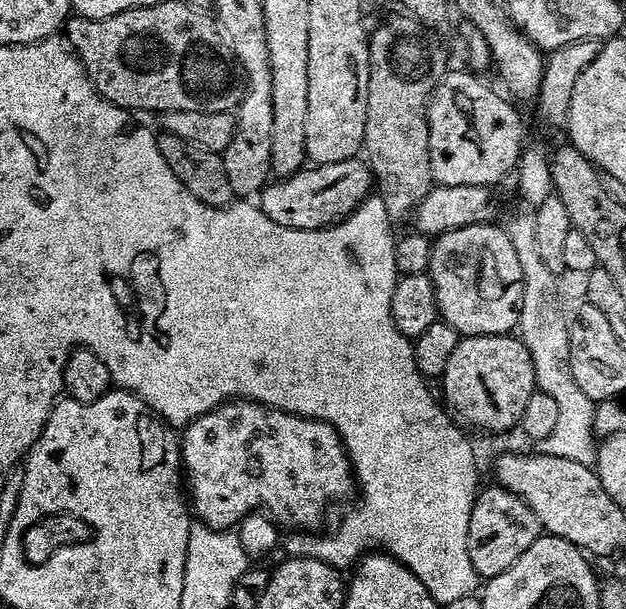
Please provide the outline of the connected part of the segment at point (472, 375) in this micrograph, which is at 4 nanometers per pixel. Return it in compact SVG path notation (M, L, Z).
M516 334L463 337L458 346L454 346L450 362L446 362L442 383L443 399L452 403L451 411L461 421L469 420L474 427L485 428L488 432L515 429L530 394L537 391L530 350Z

